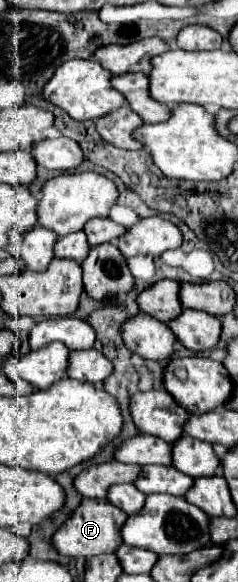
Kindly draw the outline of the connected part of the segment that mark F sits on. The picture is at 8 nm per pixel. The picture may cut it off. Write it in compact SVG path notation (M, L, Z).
M83 498L81 506L75 510L75 514L57 530L53 536L53 544L59 554L63 556L73 556L73 558L91 558L97 554L107 554L115 552L117 546L121 546L121 526L125 524L127 514L113 506L107 500L91 500Z

